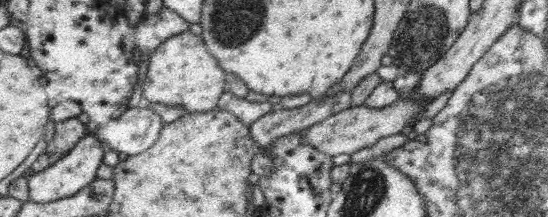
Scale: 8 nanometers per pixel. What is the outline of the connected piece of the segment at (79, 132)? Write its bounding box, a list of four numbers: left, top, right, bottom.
[29,117,88,173]

